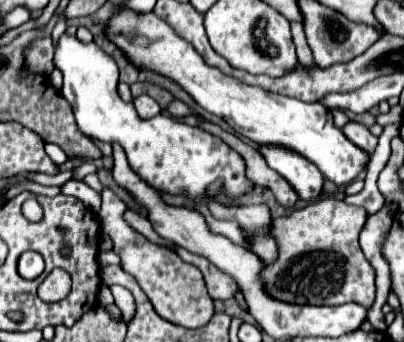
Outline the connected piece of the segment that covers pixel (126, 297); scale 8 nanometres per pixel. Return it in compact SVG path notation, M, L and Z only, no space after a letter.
M111 287L111 291L113 291L113 297L115 297L117 307L119 307L121 313L123 313L123 321L129 325L129 321L131 321L133 315L135 315L135 299L133 299L131 291L125 289L125 287Z

